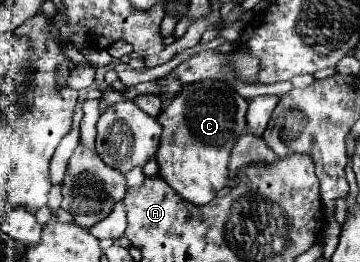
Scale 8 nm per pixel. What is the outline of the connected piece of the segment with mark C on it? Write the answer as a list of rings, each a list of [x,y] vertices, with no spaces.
[[[191,83],[185,85],[183,91],[165,103],[157,121],[163,125],[161,143],[157,149],[159,161],[159,175],[189,203],[193,205],[207,205],[215,199],[217,191],[221,191],[229,183],[229,159],[235,141],[245,133],[245,113],[247,113],[247,99],[243,99],[235,89],[221,87],[215,83]]]

